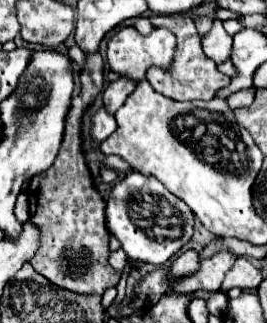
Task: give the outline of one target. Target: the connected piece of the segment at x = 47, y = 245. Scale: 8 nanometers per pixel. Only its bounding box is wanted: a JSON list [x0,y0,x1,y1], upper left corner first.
[27,53,121,295]

